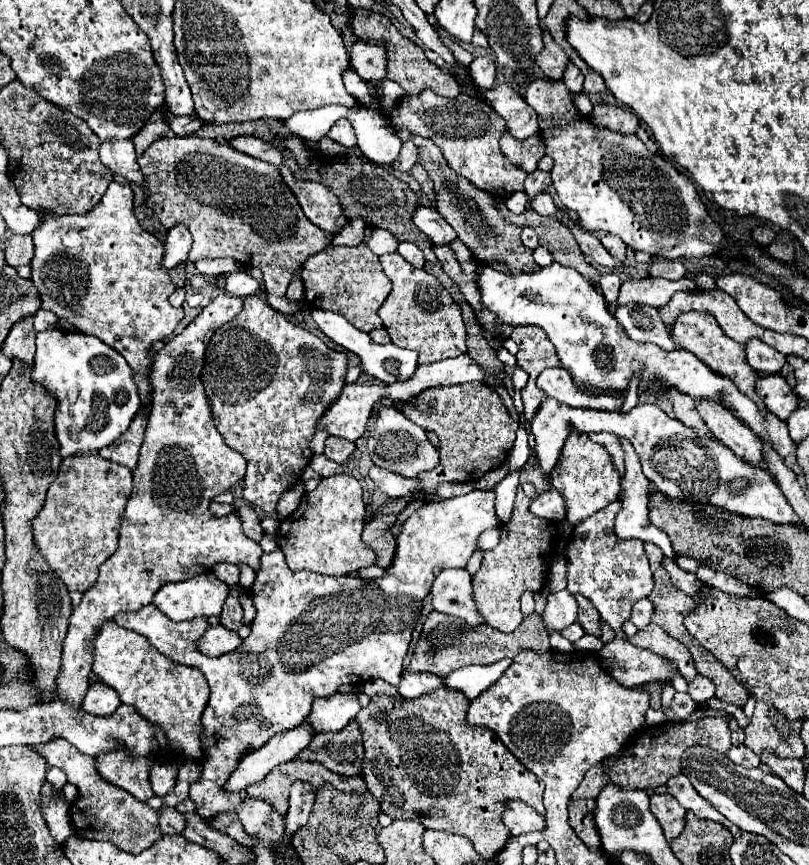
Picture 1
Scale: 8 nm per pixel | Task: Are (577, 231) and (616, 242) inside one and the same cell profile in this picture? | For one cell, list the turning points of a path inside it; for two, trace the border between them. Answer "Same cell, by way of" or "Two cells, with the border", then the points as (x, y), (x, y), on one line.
Two cells, with the border (598, 235), (606, 251), (612, 257), (618, 259), (619, 262), (625, 263)

